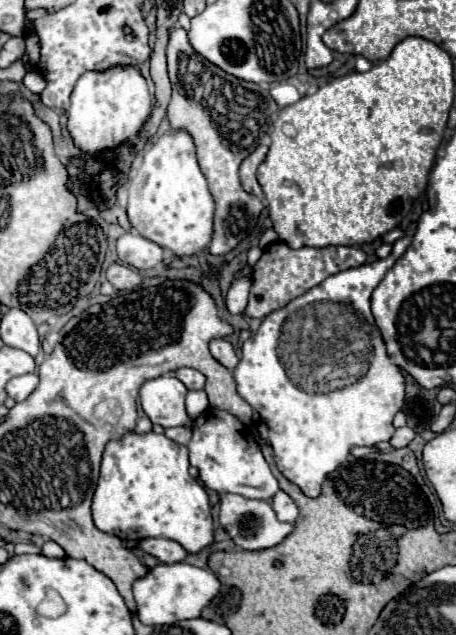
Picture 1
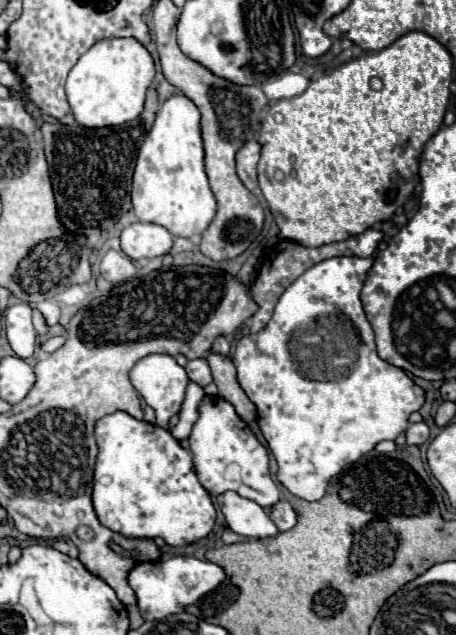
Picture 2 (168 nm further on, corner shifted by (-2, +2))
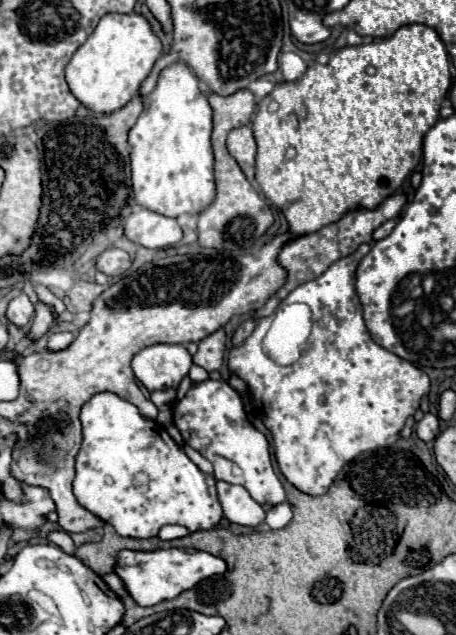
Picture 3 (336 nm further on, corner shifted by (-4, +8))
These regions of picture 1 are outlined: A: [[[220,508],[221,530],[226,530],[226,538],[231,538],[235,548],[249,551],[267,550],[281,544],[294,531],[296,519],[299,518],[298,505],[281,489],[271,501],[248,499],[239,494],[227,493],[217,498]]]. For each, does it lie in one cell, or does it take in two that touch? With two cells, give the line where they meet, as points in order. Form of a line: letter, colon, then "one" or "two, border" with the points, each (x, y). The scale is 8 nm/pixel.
A: two, border (271, 501), (271, 506), (280, 520), (294, 523)

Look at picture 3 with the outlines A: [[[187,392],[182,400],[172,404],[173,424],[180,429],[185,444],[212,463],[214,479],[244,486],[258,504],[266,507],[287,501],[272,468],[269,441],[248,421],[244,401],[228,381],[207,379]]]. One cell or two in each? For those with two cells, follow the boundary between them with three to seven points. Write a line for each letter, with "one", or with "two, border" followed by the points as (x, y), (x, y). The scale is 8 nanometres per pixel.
A: one

